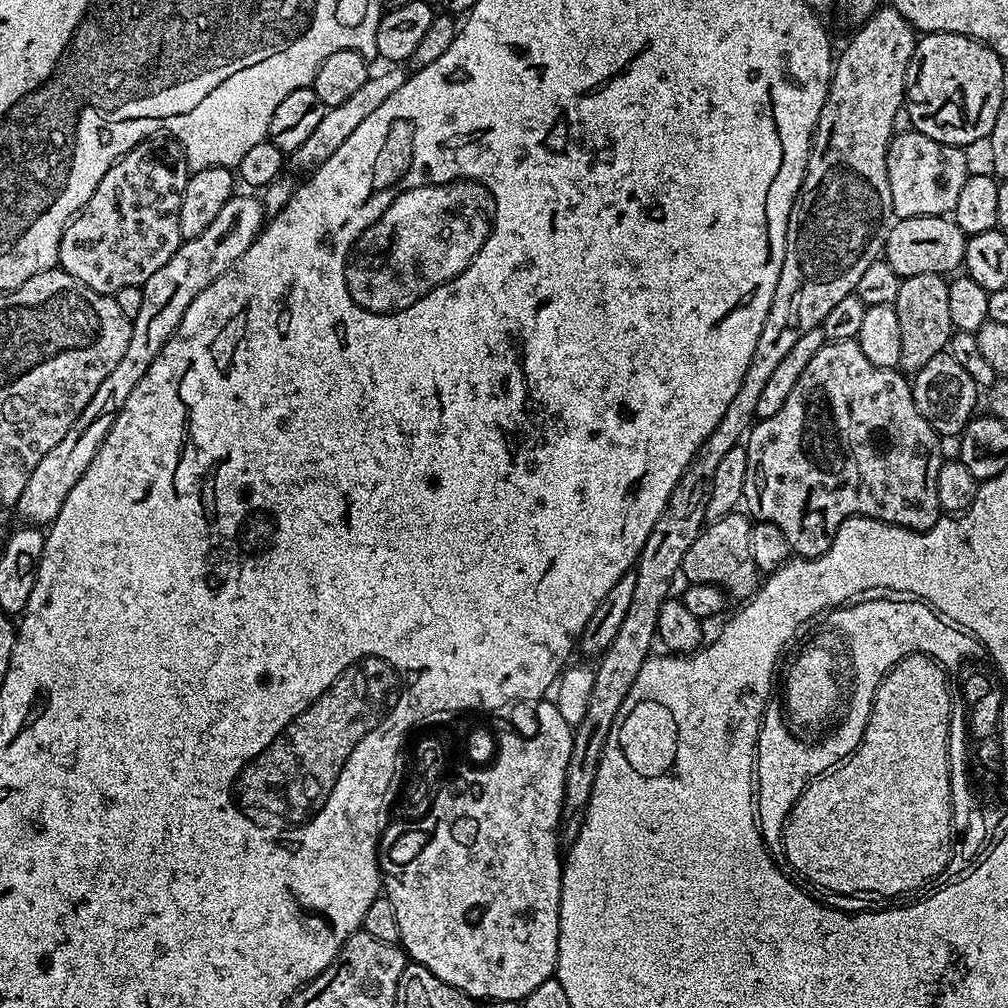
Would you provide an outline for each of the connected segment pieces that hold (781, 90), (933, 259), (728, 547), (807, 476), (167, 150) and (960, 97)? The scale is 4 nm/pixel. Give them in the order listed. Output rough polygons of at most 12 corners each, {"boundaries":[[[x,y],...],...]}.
{"boundaries":[[[772,80],[780,168],[764,192],[764,254],[784,254],[790,210],[831,81]],[[906,216],[882,256],[902,278],[955,273],[968,236],[948,216]],[[740,510],[705,523],[680,567],[743,602],[762,583]],[[854,340],[747,437],[743,503],[821,556],[941,518],[941,437]],[[149,136],[116,161],[60,243],[107,296],[182,243],[184,149]],[[953,32],[916,41],[915,131],[965,146],[998,118],[1005,61]]]}

